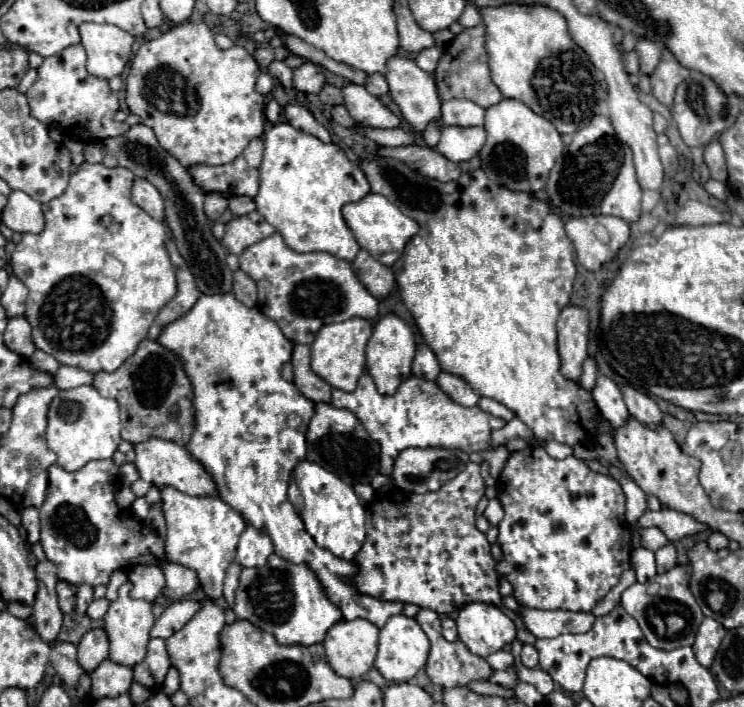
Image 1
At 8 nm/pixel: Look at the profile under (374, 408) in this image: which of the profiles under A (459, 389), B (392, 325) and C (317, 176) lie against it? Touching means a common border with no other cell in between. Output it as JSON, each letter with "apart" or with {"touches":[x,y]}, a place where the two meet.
{"A":{"touches":[452,399]},"B":{"touches":[383,393]},"C":"apart"}

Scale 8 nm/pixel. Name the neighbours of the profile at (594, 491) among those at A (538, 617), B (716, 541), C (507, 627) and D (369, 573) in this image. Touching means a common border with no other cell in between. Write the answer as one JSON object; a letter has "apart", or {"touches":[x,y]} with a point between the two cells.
{"A":{"touches":[554,609]},"B":"apart","C":"apart","D":{"touches":[496,570]}}

